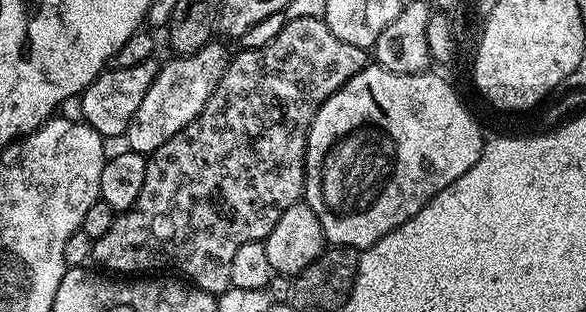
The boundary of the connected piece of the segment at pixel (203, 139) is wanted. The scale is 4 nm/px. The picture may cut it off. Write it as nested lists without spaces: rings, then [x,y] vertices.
[[[320,17],[287,21],[285,27],[280,31],[280,35],[276,35],[276,39],[272,39],[272,43],[255,49],[242,49],[235,57],[233,54],[226,66],[226,74],[220,79],[216,91],[212,91],[208,103],[204,103],[201,115],[192,119],[192,123],[183,127],[168,143],[164,143],[154,153],[149,154],[144,171],[144,187],[140,187],[140,195],[136,199],[136,203],[131,209],[125,209],[115,216],[112,227],[108,227],[107,233],[94,238],[93,264],[95,266],[103,265],[103,267],[98,267],[114,275],[150,275],[153,274],[150,273],[153,269],[171,269],[174,272],[171,274],[203,289],[205,293],[215,295],[230,288],[232,258],[236,256],[236,251],[240,251],[240,247],[244,247],[244,243],[249,241],[265,242],[272,227],[276,227],[276,219],[280,219],[280,215],[284,215],[284,211],[288,211],[288,207],[303,200],[306,183],[306,135],[310,131],[310,124],[313,123],[315,115],[332,94],[340,91],[340,87],[344,87],[344,83],[348,83],[348,79],[352,79],[352,75],[365,69],[367,64],[367,50],[356,47],[356,43],[344,43],[344,39],[336,39],[336,35],[332,35],[325,20]]]

